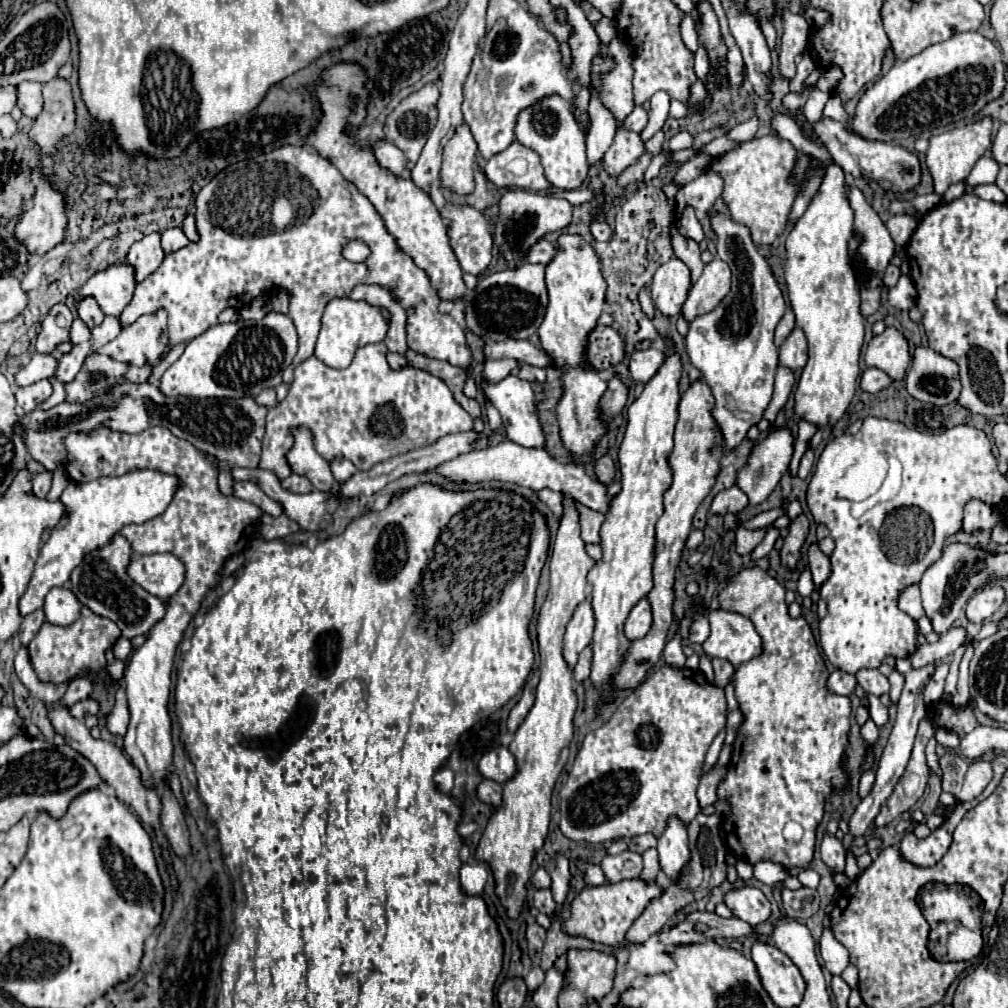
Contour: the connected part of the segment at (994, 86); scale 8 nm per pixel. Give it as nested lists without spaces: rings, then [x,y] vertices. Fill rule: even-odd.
[[[978,31],[960,33],[944,43],[896,63],[882,79],[864,91],[848,129],[868,141],[892,143],[938,125],[972,119],[988,101],[1004,91],[1004,61],[1000,47]]]

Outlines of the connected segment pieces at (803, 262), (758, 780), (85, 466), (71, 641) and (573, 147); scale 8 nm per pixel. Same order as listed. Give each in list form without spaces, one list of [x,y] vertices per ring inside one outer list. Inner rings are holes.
[[[832,161],[826,167],[826,174],[818,193],[808,203],[804,215],[796,221],[794,229],[786,239],[786,285],[788,285],[788,299],[796,313],[796,327],[800,327],[808,339],[808,363],[802,371],[798,381],[794,399],[796,399],[796,415],[814,423],[826,425],[838,421],[856,391],[856,379],[860,375],[858,357],[860,347],[864,343],[864,317],[860,315],[860,289],[856,271],[852,267],[852,255],[848,251],[848,241],[852,237],[854,225],[854,211],[846,199],[846,185],[844,185],[844,171]]]
[[[760,567],[742,569],[740,573],[732,575],[726,587],[718,593],[720,607],[748,617],[762,637],[762,655],[740,665],[732,677],[736,699],[744,713],[744,723],[738,729],[732,745],[732,759],[728,763],[726,777],[718,787],[718,797],[730,803],[730,813],[722,819],[722,839],[738,859],[748,861],[750,865],[770,859],[786,869],[804,869],[810,865],[814,855],[814,831],[824,815],[824,799],[830,795],[830,783],[832,787],[846,785],[842,755],[848,745],[850,699],[834,695],[826,689],[828,669],[818,653],[810,625],[804,621],[804,617],[792,619],[788,615],[784,593],[786,589]],[[788,821],[796,821],[804,829],[804,835],[798,843],[788,843],[782,835],[782,829]]]
[[[98,427],[92,433],[74,433],[64,437],[64,447],[68,451],[66,475],[76,483],[86,483],[104,475],[116,477],[140,469],[168,473],[180,479],[180,485],[166,513],[142,525],[126,525],[120,529],[120,535],[130,541],[130,547],[136,555],[168,551],[176,555],[186,567],[184,585],[178,589],[178,593],[168,597],[168,609],[164,617],[150,629],[144,645],[134,651],[124,675],[128,707],[132,715],[128,733],[124,737],[124,749],[132,765],[140,771],[142,783],[150,789],[160,789],[168,785],[168,773],[172,767],[172,721],[168,713],[168,697],[176,647],[206,593],[220,583],[224,563],[232,555],[244,551],[244,547],[250,543],[250,535],[254,535],[256,523],[264,511],[248,501],[222,495],[218,489],[216,459],[196,449],[192,443],[172,435],[164,427],[148,427],[136,435]]]
[[[82,607],[82,615],[76,623],[60,627],[52,623],[44,623],[38,631],[38,635],[30,641],[28,651],[30,651],[30,663],[42,683],[68,683],[70,679],[78,677],[82,671],[86,671],[86,679],[92,683],[106,683],[106,685],[116,685],[116,681],[106,675],[104,679],[98,677],[98,673],[104,669],[104,653],[108,647],[114,647],[114,643],[120,637],[120,629],[114,621],[108,621],[106,617],[100,617],[92,613],[92,609]]]
[[[560,95],[544,97],[536,105],[530,105],[516,119],[516,141],[534,149],[540,155],[540,163],[544,169],[544,177],[556,189],[578,189],[588,177],[588,161],[586,161],[586,141],[582,131],[578,129],[574,115],[570,111],[570,103],[566,103]]]

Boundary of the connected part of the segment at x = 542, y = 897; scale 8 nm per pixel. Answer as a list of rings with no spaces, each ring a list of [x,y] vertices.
[[[538,889],[538,891],[534,893],[532,901],[534,901],[534,907],[536,907],[540,913],[546,913],[548,917],[554,915],[554,911],[556,911],[556,903],[554,903],[554,899],[552,899],[550,889]]]

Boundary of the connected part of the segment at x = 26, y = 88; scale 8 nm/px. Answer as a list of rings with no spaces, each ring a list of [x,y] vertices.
[[[22,81],[18,85],[18,107],[30,119],[36,119],[42,111],[42,91],[40,89],[42,85],[36,81]]]

